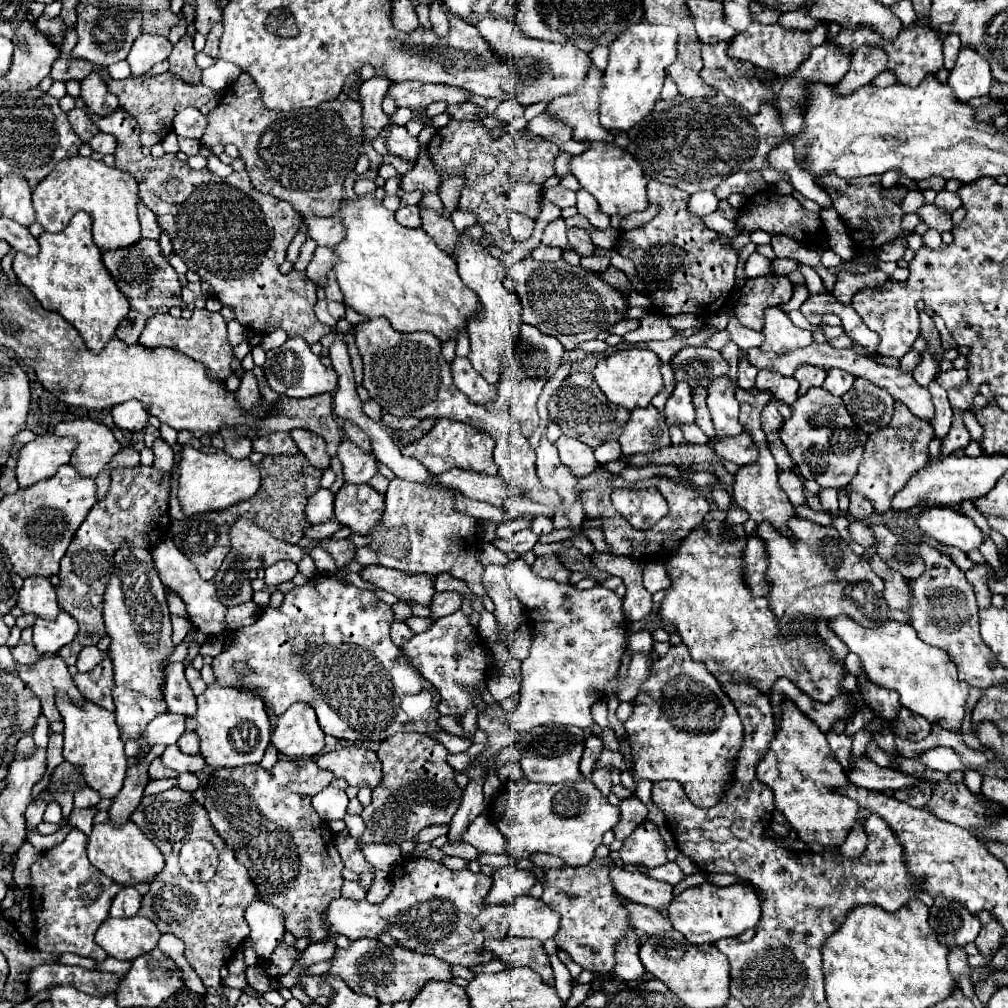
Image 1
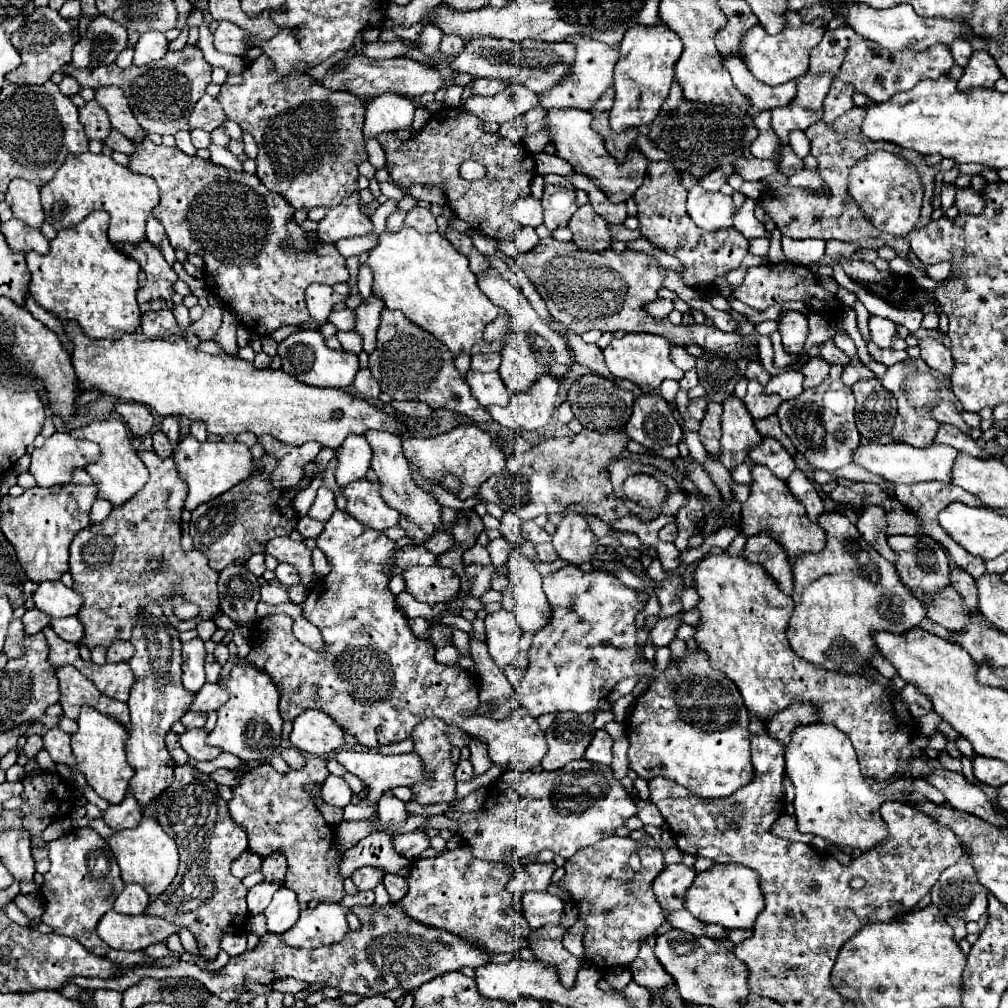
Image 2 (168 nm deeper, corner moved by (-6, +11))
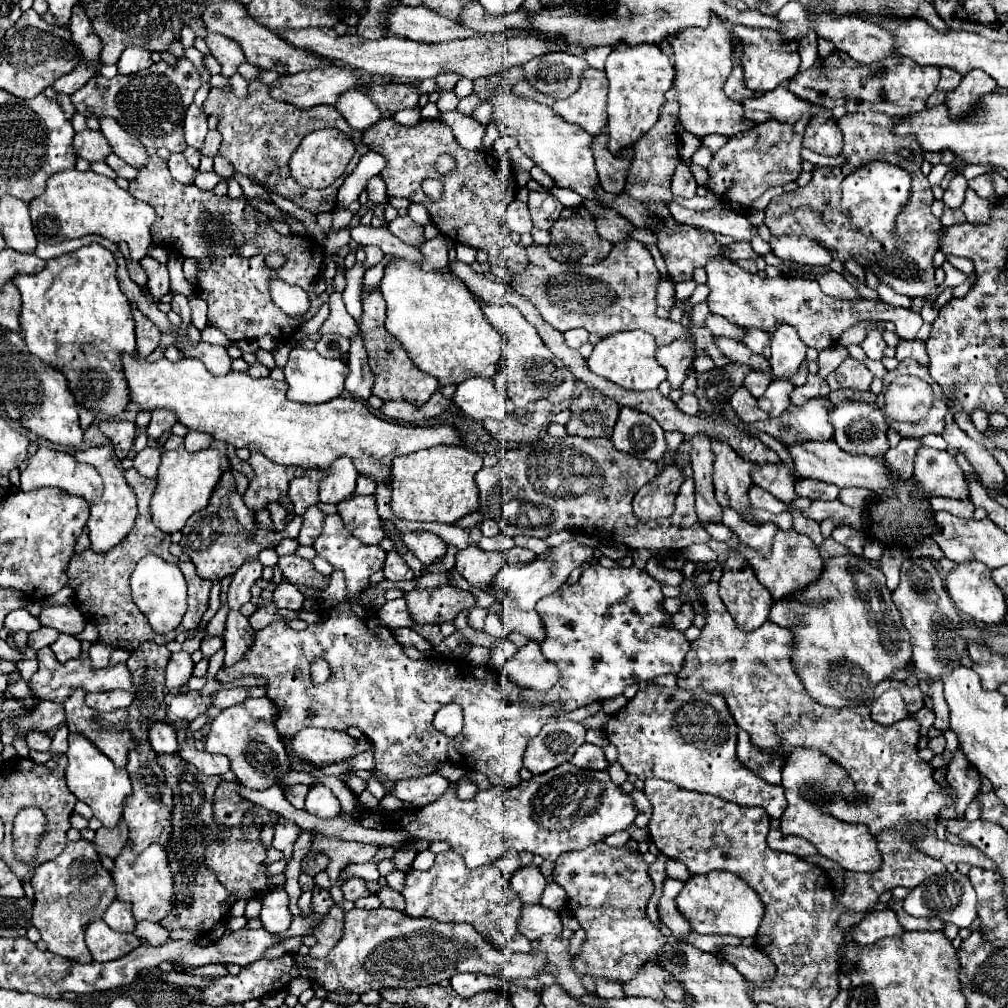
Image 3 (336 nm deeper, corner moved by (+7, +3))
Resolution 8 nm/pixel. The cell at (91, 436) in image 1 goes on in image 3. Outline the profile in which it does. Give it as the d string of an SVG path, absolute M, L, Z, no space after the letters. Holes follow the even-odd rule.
M91 447L87 451L77 451L75 453L77 461L89 463L97 469L97 473L103 477L103 497L99 503L91 505L91 515L87 521L87 529L89 529L89 539L91 539L91 549L95 553L105 553L111 551L113 547L117 547L117 543L121 543L121 539L125 539L129 535L129 531L133 529L135 517L137 517L137 501L135 501L135 491L125 483L123 473L117 469L115 461L113 461L113 453L109 447Z

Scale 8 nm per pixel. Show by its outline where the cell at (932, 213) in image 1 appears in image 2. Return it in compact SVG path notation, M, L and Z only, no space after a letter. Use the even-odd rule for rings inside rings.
M972 187L958 189L954 205L960 213L970 213L970 215L980 215L984 211L984 199L980 193L976 193Z

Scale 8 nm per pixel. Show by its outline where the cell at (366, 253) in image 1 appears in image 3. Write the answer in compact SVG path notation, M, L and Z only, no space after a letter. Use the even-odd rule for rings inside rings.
M397 259L385 267L381 295L387 303L387 331L401 341L413 363L439 379L441 385L459 385L469 377L493 379L505 355L505 339L483 319L481 307L467 285L449 273L421 271L417 263Z

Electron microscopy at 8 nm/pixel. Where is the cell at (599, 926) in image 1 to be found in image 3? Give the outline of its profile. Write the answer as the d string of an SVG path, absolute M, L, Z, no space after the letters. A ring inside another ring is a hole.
M595 843L581 851L567 851L557 857L553 879L567 891L569 909L587 931L587 941L583 943L577 961L573 961L573 969L579 975L625 983L633 979L645 963L657 961L667 937L647 917L653 883L639 851L609 847L605 843Z

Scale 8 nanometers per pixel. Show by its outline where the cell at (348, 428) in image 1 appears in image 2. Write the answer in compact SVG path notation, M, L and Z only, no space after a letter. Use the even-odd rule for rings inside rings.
M370 429L364 433L366 441L370 443L372 447L372 469L374 473L378 475L380 479L380 485L382 485L382 497L386 499L386 503L394 509L398 509L400 513L404 513L410 521L422 525L424 531L432 531L440 527L440 505L438 501L424 493L416 481L412 479L410 475L410 469L408 469L408 459L402 455L402 439L394 433L388 433L388 431L376 431L376 429Z

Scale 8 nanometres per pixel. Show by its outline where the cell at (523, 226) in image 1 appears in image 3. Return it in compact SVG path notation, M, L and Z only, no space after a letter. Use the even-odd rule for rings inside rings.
M515 199L509 207L507 207L507 213L505 213L505 223L511 231L517 231L517 233L529 233L533 229L533 223L529 219L529 209L527 209L527 203Z

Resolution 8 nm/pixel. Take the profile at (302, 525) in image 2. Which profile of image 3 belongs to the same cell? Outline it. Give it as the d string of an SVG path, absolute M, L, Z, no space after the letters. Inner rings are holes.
M283 539L283 541L275 547L275 551L277 551L279 557L283 557L283 555L293 555L293 553L297 551L297 547L299 547L297 539Z

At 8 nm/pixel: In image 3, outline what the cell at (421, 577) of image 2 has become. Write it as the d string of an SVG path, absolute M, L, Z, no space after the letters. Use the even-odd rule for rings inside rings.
M441 585L435 589L413 589L405 593L405 599L413 621L419 625L441 625L455 621L461 611L469 611L477 605L477 599L471 591L463 591L451 585Z

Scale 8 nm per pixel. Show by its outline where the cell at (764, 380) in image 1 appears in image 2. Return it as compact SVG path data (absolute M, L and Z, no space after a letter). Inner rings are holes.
M786 371L786 373L774 375L768 381L766 393L778 393L782 399L794 399L804 389L802 381L804 381L804 375L800 371Z

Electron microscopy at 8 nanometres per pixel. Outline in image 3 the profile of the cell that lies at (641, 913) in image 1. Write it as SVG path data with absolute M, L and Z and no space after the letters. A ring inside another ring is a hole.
M739 945L739 947L721 947L719 953L723 953L725 959L731 965L735 965L747 981L751 981L755 985L765 985L765 983L773 981L775 967L773 967L771 959L763 955L761 949Z

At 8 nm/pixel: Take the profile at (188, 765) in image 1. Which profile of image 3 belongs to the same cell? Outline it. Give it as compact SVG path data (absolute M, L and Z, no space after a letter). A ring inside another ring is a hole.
M185 741L179 753L187 763L193 763L205 775L223 775L229 771L229 759L225 755L211 755L191 745L191 741Z

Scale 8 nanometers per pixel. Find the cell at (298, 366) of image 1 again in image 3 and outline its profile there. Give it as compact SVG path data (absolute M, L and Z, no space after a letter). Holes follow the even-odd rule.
M293 347L289 353L289 361L285 365L285 377L289 383L289 391L287 391L287 399L289 401L297 401L297 403L309 403L309 405L317 405L317 403L325 403L331 401L335 397L339 397L343 393L343 383L345 377L349 375L349 367L339 361L339 359L325 359L321 357L315 349L301 349L301 347Z

